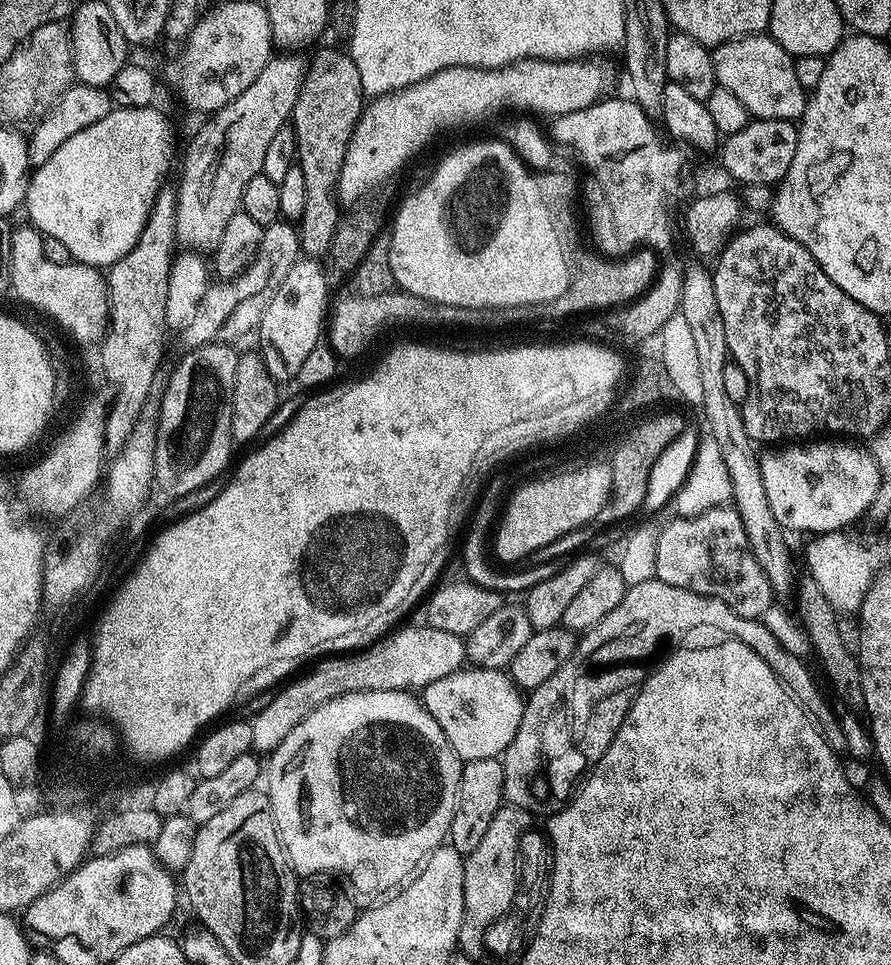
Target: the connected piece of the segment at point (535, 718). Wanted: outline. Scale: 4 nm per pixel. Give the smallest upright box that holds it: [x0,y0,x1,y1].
[503,578,845,813]

